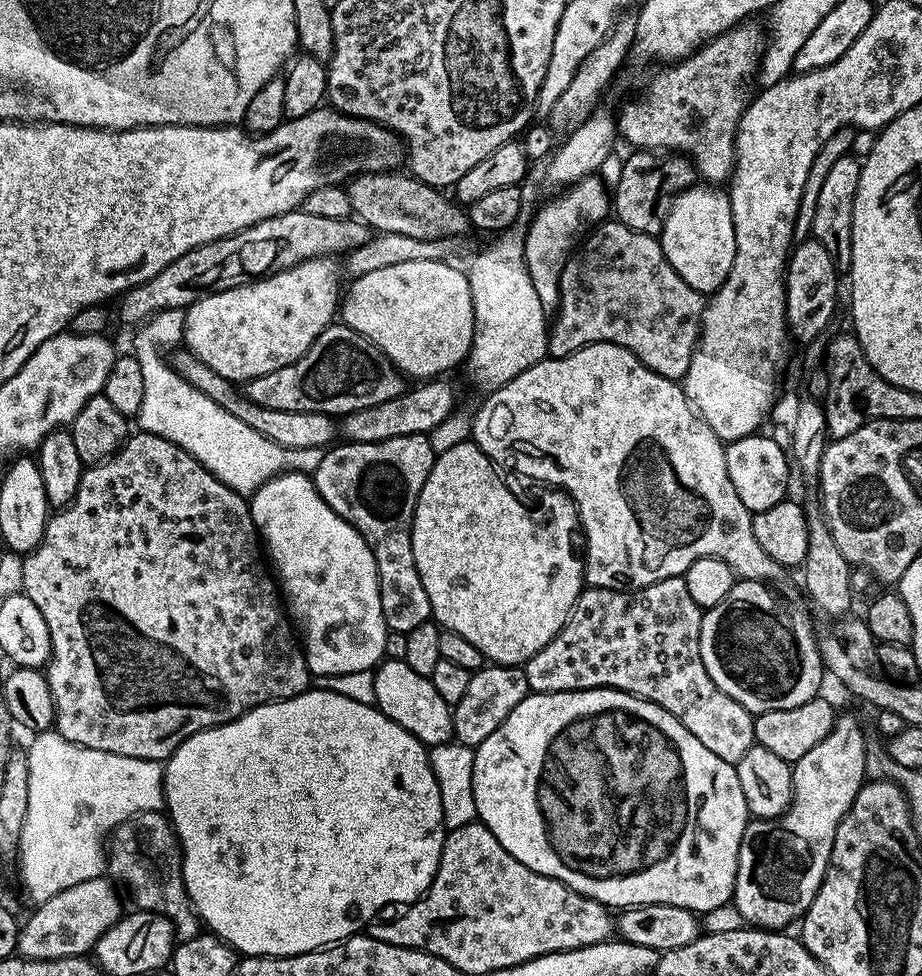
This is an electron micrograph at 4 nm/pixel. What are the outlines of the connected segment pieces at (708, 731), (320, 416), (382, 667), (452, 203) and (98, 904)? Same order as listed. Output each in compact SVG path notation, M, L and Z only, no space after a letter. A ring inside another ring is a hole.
M671 576L645 588L615 592L605 588L585 587L576 599L567 622L553 640L546 642L534 658L523 665L526 682L532 692L581 692L591 688L613 688L641 696L644 700L670 710L706 750L718 754L727 764L736 765L756 739L753 713L730 698L706 674L700 649L700 627L704 612L690 598L683 576Z
M181 350L176 360L174 359L174 367L182 378L186 378L186 382L190 382L190 386L202 390L206 398L214 398L214 402L218 402L222 410L230 410L234 418L242 418L246 426L258 430L258 434L266 434L266 438L270 438L270 442L278 442L278 446L290 450L327 449L337 439L337 421L325 412L291 412L270 410L270 406L258 406L258 402L251 400L241 389L239 392L236 389L239 387L233 381L222 378L222 374L214 374L214 370L210 370L210 366L206 366L206 362L199 360L193 352Z
M385 659L374 671L375 707L386 718L398 722L402 730L410 730L426 746L447 744L453 739L452 708L442 702L438 690L434 690L431 676L417 674L405 660Z
M400 170L390 172L361 172L347 181L350 206L355 219L364 221L377 233L407 234L423 240L450 240L470 232L468 213L455 199L447 200L439 188L423 184L411 174Z
M104 876L90 878L90 882L78 882L78 886L70 886L70 890L62 890L62 894L54 894L54 898L36 904L32 917L19 925L16 952L25 960L88 956L95 949L98 938L102 938L122 915L117 885L109 880Z

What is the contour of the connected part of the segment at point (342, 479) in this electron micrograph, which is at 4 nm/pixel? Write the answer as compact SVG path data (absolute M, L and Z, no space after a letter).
M410 434L402 438L390 438L386 442L340 442L325 451L318 470L314 473L318 494L370 546L374 554L374 562L380 579L380 601L382 602L382 618L389 632L409 632L414 626L422 626L432 620L430 598L426 598L426 586L422 586L422 578L418 574L418 566L414 562L412 549L412 519L418 502L418 494L434 466L438 453L431 448L428 436Z

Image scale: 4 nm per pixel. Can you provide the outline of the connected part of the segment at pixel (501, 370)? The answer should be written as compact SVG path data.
M519 220L499 235L494 245L478 253L467 265L471 301L474 302L475 336L466 369L472 381L493 392L547 357L550 326L525 262L527 223Z

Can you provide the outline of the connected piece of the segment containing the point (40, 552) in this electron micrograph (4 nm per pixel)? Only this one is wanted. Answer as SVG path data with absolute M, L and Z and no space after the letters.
M137 431L129 435L124 445L103 464L85 467L76 496L69 504L49 515L42 542L23 557L23 563L23 595L28 596L38 610L42 610L42 618L46 618L46 626L50 630L52 657L48 659L46 675L50 694L56 703L54 731L66 738L66 742L74 742L90 750L126 754L126 758L164 762L179 744L186 742L186 738L202 730L222 726L252 708L275 700L294 698L310 687L304 649L282 603L277 581L266 563L249 501L240 493L230 490L230 486L218 479L205 464L186 454L182 446L158 434Z

